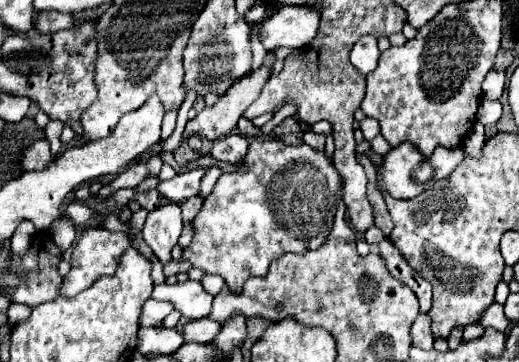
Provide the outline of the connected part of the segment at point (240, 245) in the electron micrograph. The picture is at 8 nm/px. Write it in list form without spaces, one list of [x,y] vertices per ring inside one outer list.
[[[263,136],[263,142],[261,142],[259,138],[255,138],[255,140],[251,140],[251,144],[249,144],[249,152],[247,152],[245,160],[243,160],[241,164],[237,164],[237,170],[233,170],[233,172],[229,172],[229,174],[221,174],[219,180],[217,180],[217,184],[215,184],[215,188],[213,188],[213,192],[205,198],[205,202],[203,202],[199,214],[193,218],[193,232],[195,232],[195,234],[193,234],[193,240],[191,240],[189,248],[183,250],[183,258],[189,260],[195,268],[201,268],[201,270],[207,272],[207,274],[219,274],[221,278],[225,278],[229,290],[241,292],[243,284],[245,284],[251,276],[265,276],[265,272],[269,270],[269,264],[271,264],[273,260],[277,260],[277,256],[283,256],[283,254],[287,254],[287,252],[305,254],[305,252],[309,252],[309,250],[317,250],[319,244],[325,242],[325,238],[327,238],[327,234],[331,232],[331,226],[333,226],[335,208],[337,208],[337,206],[335,206],[335,192],[337,192],[337,188],[339,188],[341,182],[343,182],[343,180],[341,180],[339,172],[333,168],[333,164],[325,158],[323,152],[315,152],[315,150],[313,150],[311,146],[307,146],[307,144],[301,144],[301,146],[285,146],[283,142],[271,140],[269,136]]]

